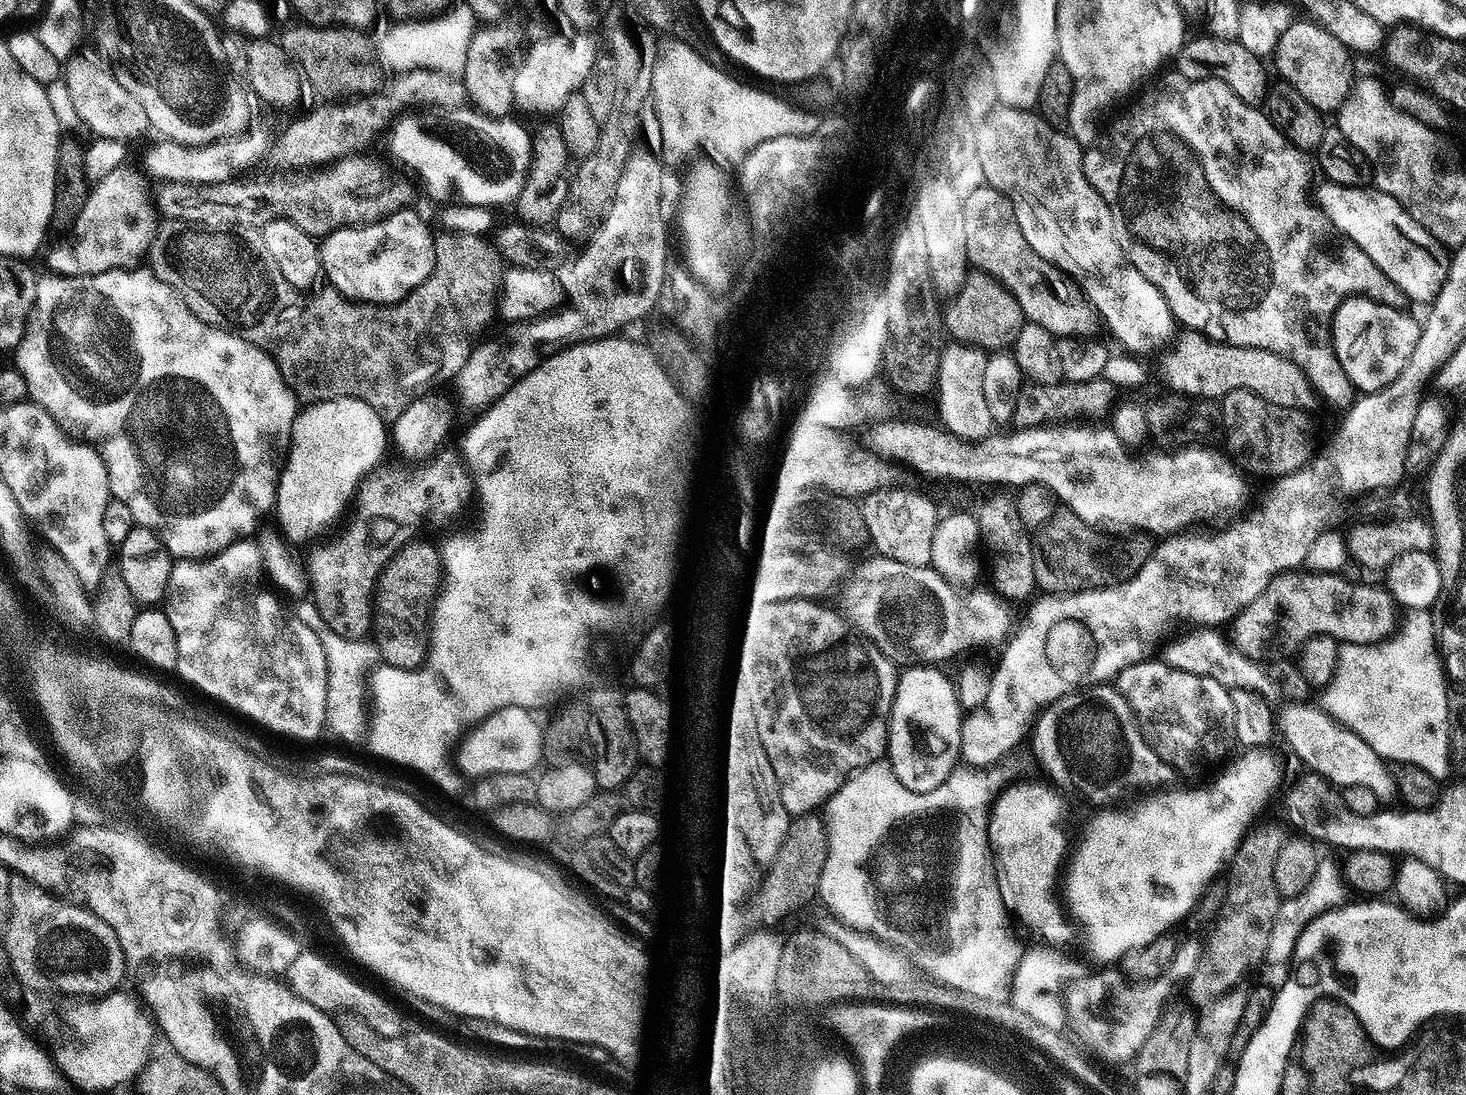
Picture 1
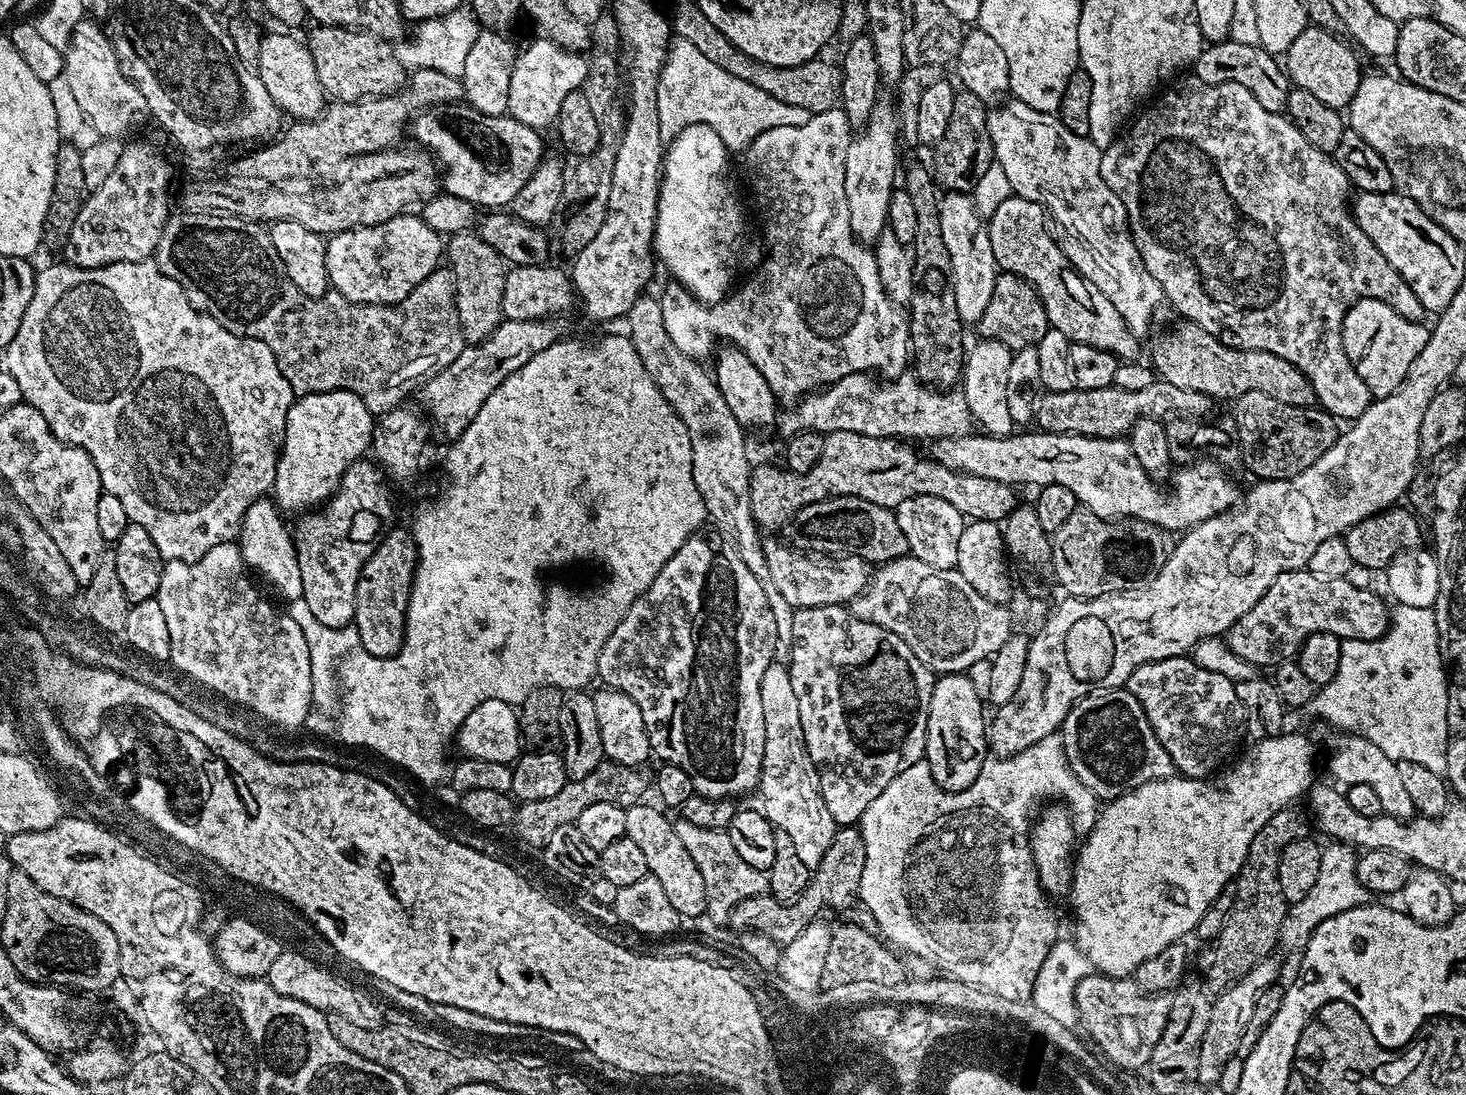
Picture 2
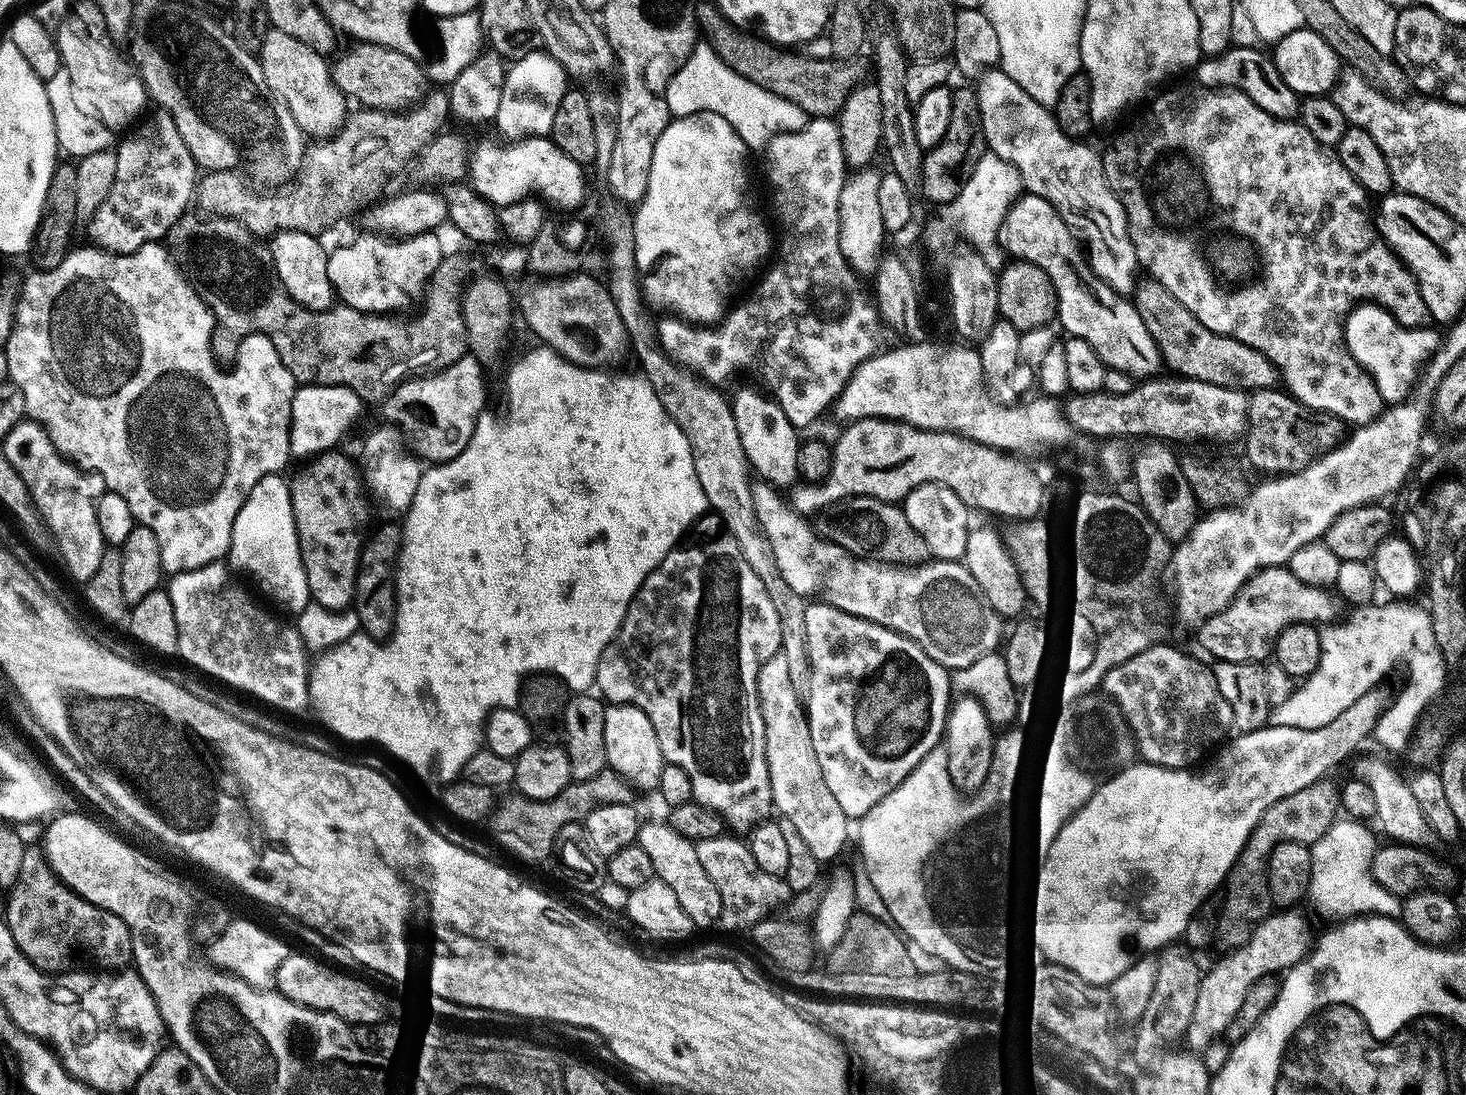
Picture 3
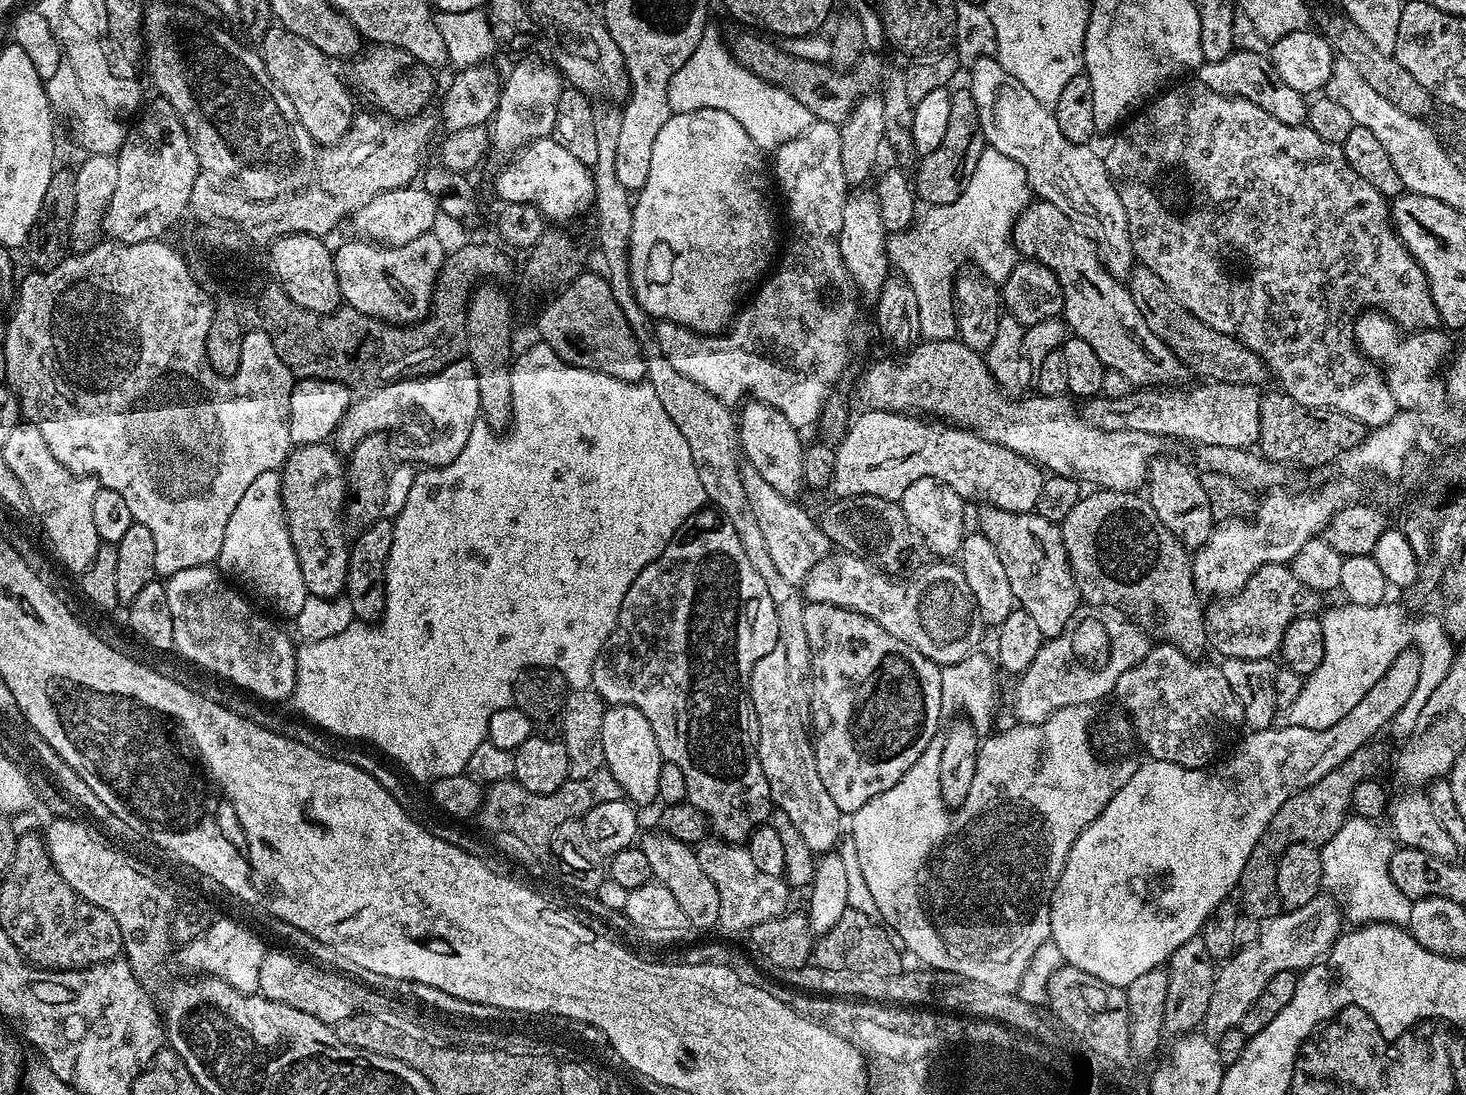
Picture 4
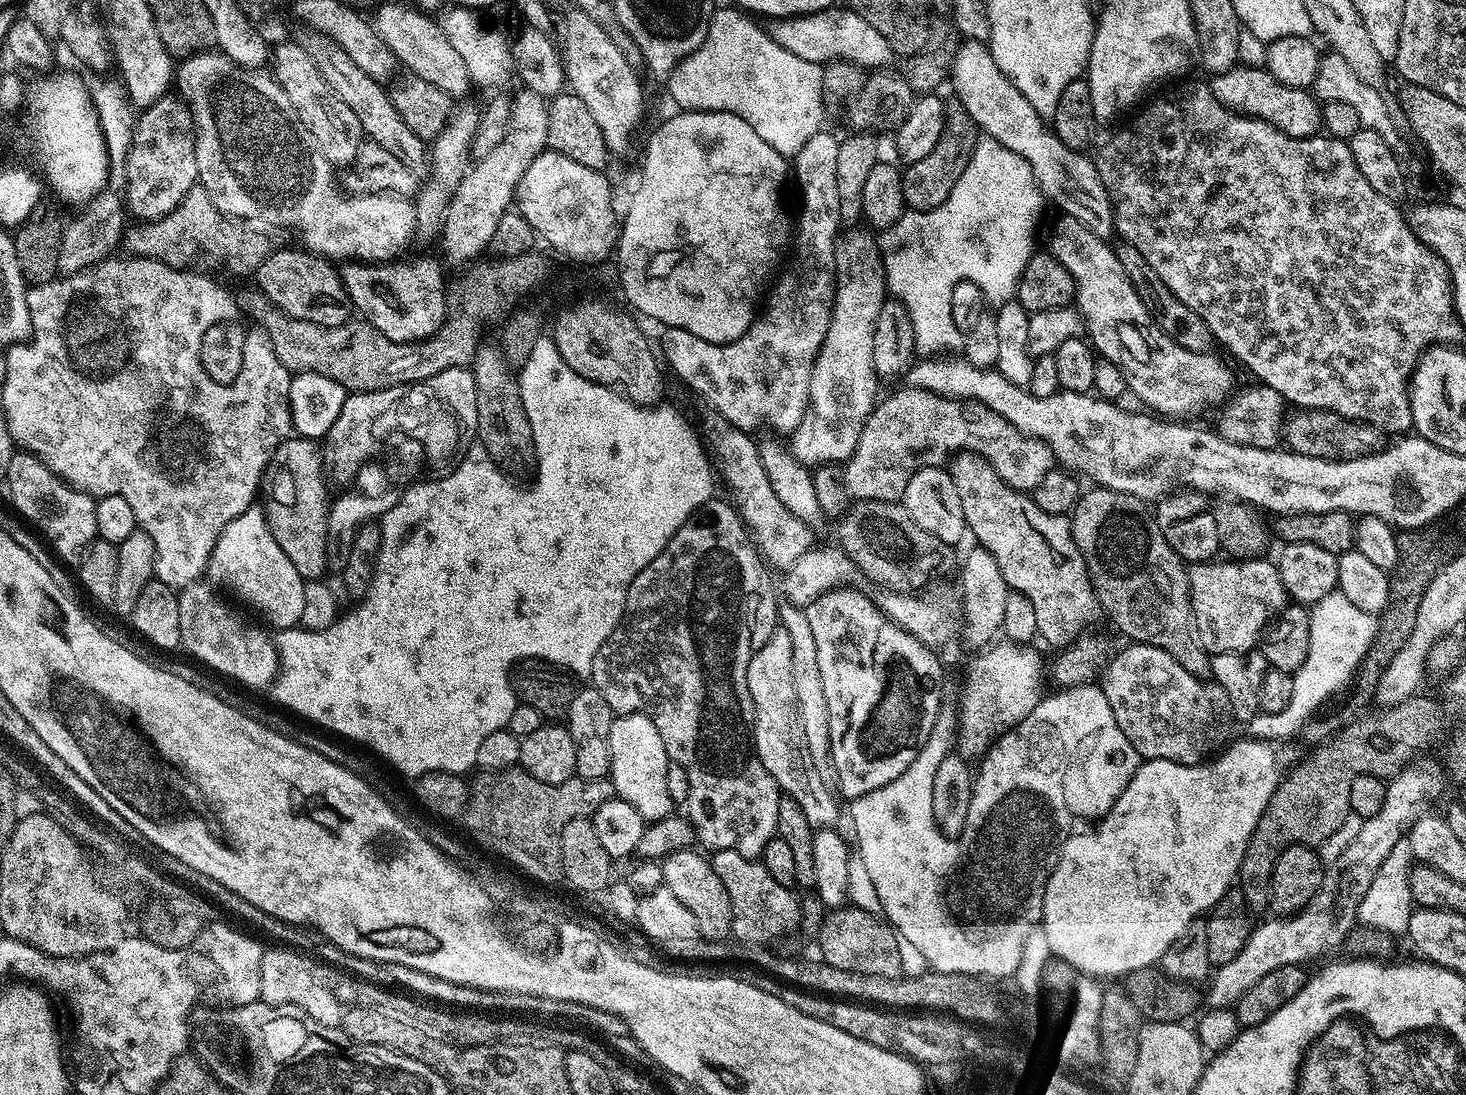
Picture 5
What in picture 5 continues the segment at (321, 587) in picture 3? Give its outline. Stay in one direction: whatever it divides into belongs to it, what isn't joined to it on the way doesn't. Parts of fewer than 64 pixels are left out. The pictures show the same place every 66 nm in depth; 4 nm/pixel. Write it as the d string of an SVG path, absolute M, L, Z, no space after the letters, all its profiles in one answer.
M296 434L276 447L266 473L268 501L263 501L262 507L268 518L268 529L274 534L274 542L282 546L282 554L290 558L294 570L298 570L306 582L323 581L329 571L327 518L330 495L327 483L324 453L315 439Z

